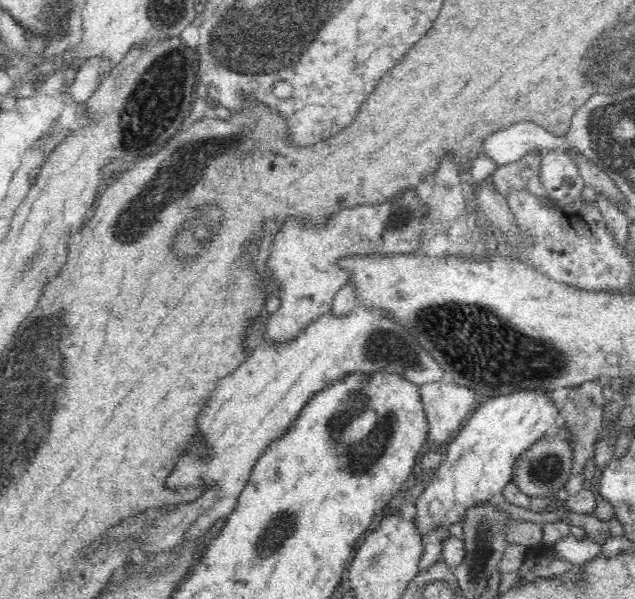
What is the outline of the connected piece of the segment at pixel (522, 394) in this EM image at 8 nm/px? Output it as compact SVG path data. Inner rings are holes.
M521 389L513 391L509 396L481 399L477 411L457 432L457 437L450 441L447 459L436 472L427 477L427 487L415 502L416 514L413 518L419 534L425 537L438 529L448 529L453 523L462 522L465 511L477 503L490 501L498 504L506 501L504 489L512 480L514 466L521 453L541 439L553 424L560 422L560 419L559 410L555 408L551 394L542 389Z

